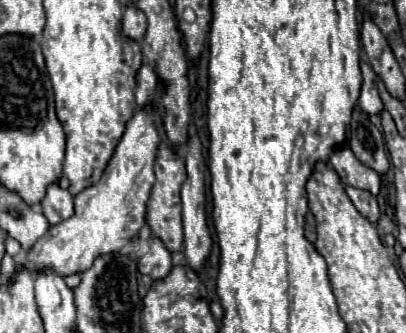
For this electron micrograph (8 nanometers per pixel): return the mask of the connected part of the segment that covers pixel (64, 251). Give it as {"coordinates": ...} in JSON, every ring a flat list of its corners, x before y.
{"coordinates":[[146,108,132,116,110,164,104,170,102,180,74,198,74,202,78,202,76,214,58,226,52,226,26,252,22,264,18,264,18,270,26,268,30,274,52,270,62,278,82,274,98,256,120,252,140,232,146,222,146,204,154,186,156,148,162,140,158,132,160,124,160,110]]}

